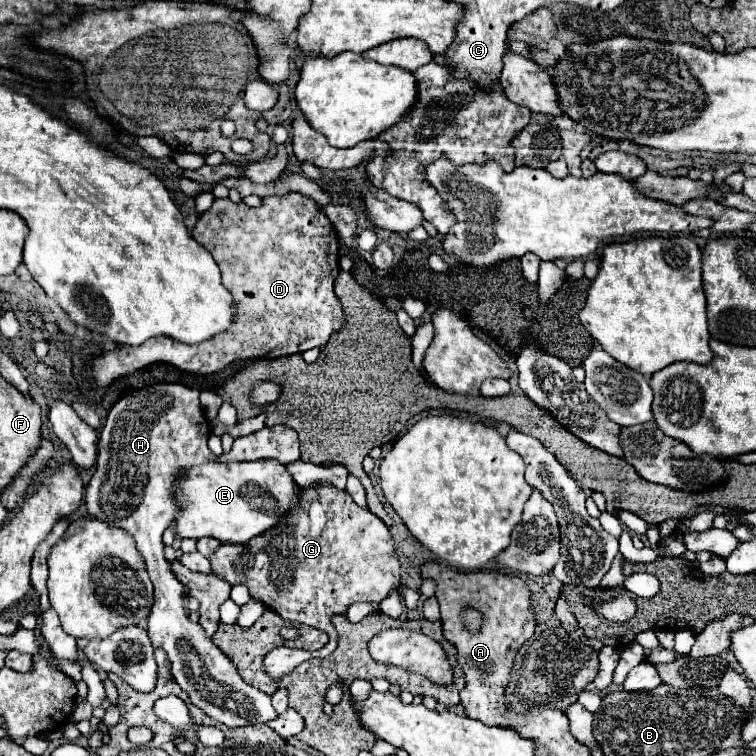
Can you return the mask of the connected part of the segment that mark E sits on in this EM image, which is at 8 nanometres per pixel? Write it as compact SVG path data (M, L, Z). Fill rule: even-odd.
M255 460L237 464L209 462L189 470L187 478L175 488L177 504L183 512L177 518L181 538L217 538L221 544L247 544L251 538L275 528L283 516L299 508L301 486L293 480L287 466L275 460Z

